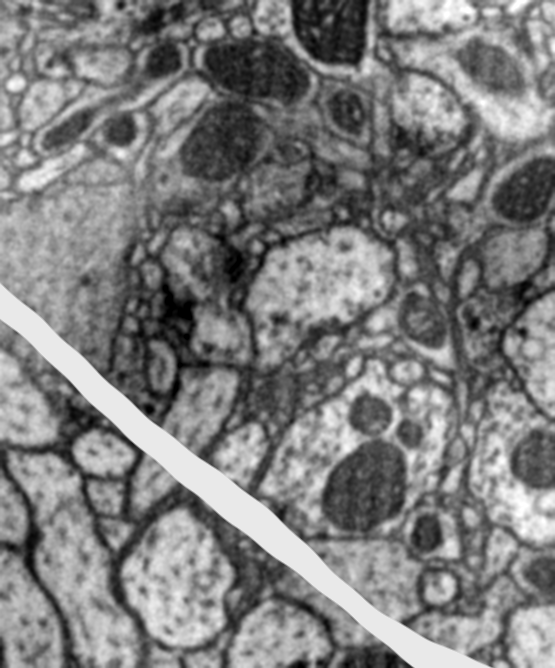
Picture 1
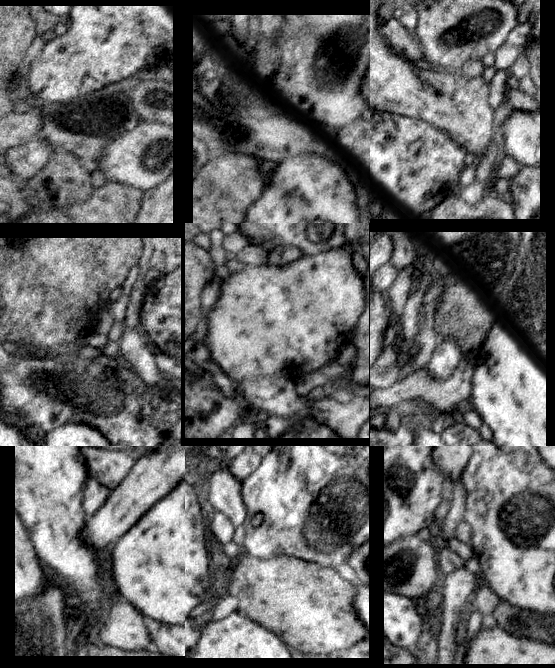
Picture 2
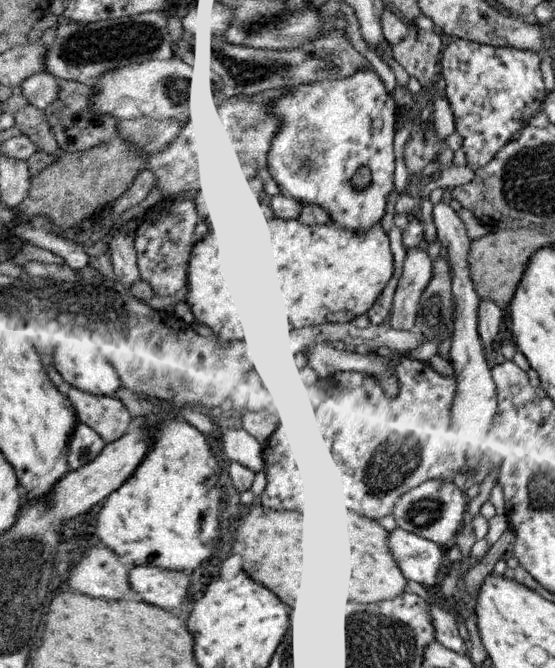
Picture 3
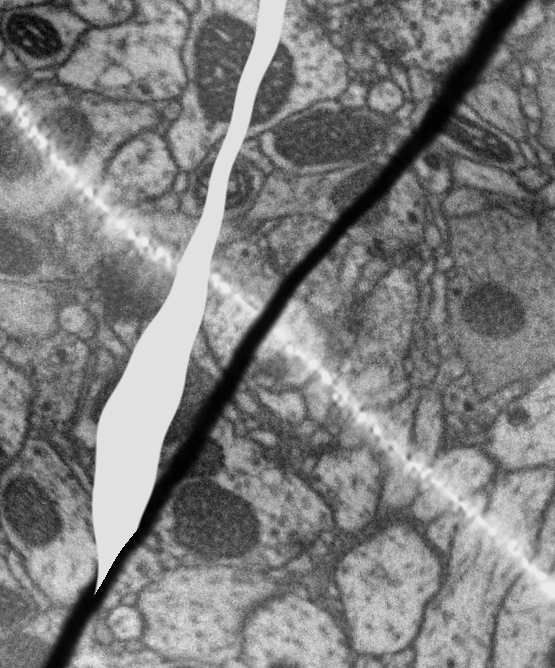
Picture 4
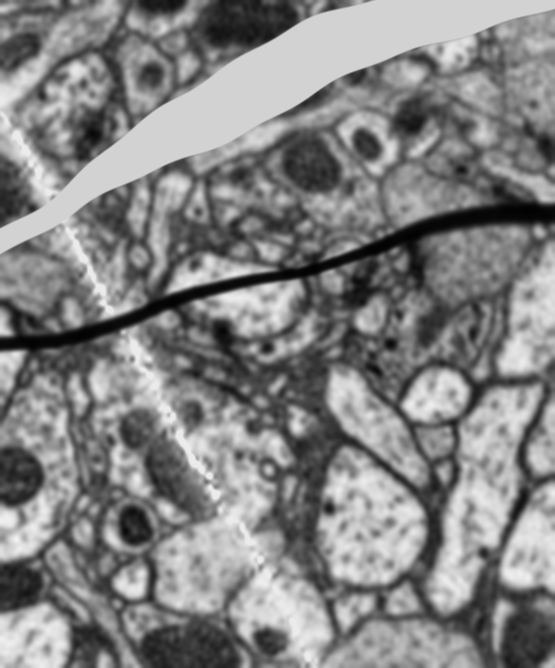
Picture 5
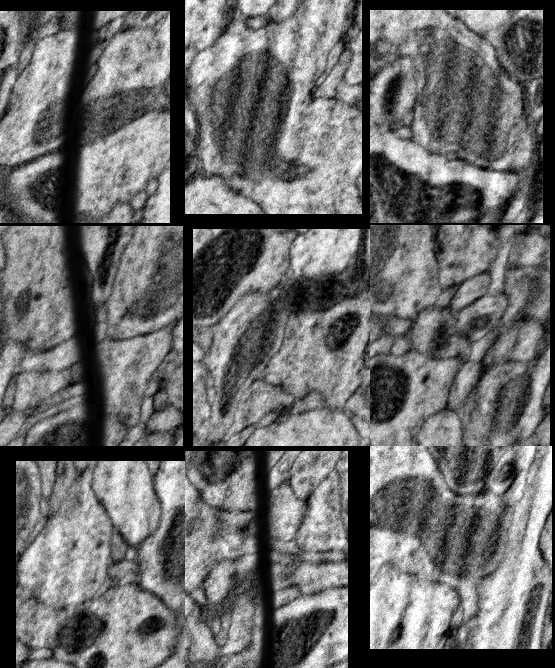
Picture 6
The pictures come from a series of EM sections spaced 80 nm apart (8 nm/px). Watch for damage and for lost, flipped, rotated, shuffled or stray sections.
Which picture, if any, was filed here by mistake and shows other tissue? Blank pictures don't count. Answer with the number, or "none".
6

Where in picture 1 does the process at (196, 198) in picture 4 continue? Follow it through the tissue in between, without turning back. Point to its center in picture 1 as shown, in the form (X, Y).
(348, 116)

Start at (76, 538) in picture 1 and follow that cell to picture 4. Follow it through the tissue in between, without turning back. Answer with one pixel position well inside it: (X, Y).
(488, 552)

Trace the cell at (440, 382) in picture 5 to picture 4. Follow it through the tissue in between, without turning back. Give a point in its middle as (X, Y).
(460, 470)

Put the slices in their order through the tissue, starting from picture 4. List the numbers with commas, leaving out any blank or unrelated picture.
4, 1, 5, 2, 3

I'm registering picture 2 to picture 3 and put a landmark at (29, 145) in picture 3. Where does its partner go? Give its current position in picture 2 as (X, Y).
(12, 215)

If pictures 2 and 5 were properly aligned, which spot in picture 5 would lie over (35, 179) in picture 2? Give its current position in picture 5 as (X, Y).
(479, 151)

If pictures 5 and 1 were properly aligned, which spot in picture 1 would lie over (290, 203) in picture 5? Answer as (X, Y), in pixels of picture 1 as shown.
(244, 181)

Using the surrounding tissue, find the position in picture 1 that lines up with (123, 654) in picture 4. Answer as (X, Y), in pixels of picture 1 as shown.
(455, 618)

